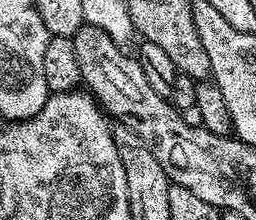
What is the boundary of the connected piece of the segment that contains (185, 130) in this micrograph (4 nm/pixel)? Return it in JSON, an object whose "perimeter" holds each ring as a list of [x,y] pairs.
{"perimeter":[[[85,25],[78,29],[72,40],[83,86],[95,96],[105,112],[119,126],[142,137],[150,153],[158,157],[158,165],[162,165],[172,183],[182,185],[182,189],[190,189],[190,193],[198,197],[209,198],[208,163],[210,167],[210,148],[214,143],[212,134],[195,122],[187,123],[184,120],[187,118],[167,98],[156,93],[139,58],[132,56],[131,59],[124,52],[125,48],[112,40],[110,33]]]}

